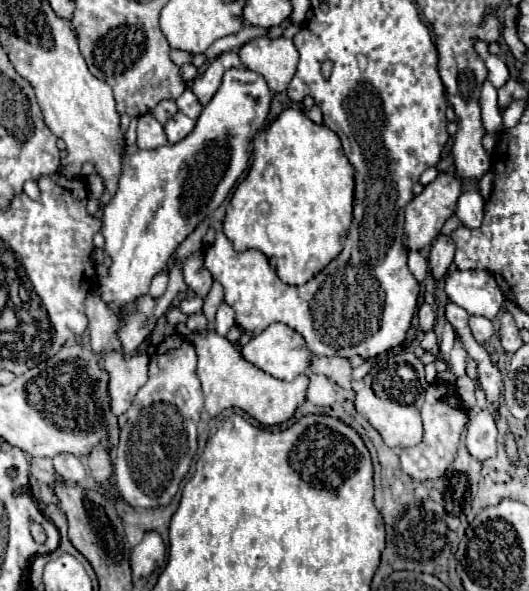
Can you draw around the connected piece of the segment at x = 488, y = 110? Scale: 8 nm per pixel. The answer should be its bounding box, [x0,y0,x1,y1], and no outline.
[482,81,502,131]

